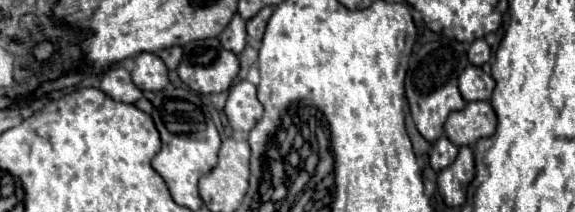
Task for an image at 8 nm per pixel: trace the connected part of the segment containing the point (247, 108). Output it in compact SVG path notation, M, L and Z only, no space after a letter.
M241 80L235 86L231 86L229 98L225 104L225 114L233 130L249 132L263 116L263 106L257 100L255 84Z

